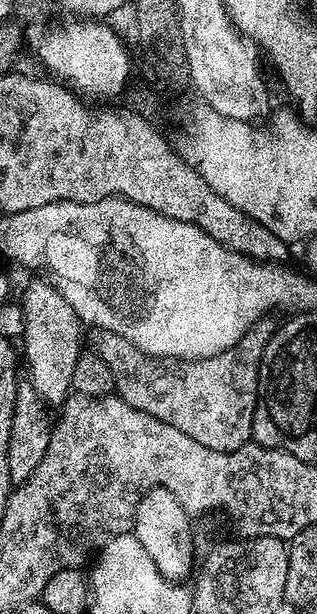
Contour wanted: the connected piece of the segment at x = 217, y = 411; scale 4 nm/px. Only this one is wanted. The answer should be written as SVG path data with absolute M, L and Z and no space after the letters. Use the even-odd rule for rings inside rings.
M268 319L258 322L241 341L234 343L234 347L197 361L151 357L149 353L134 347L130 339L124 339L122 335L109 329L96 329L93 332L91 348L99 353L102 359L106 359L106 367L114 371L115 392L123 401L130 403L130 407L146 411L146 415L154 415L154 419L162 419L162 423L170 423L170 427L178 427L178 431L190 435L190 439L202 443L202 447L210 447L210 451L229 453L238 451L253 440L254 415L260 398L260 364L268 340L272 338L274 332L274 325L270 322Z

